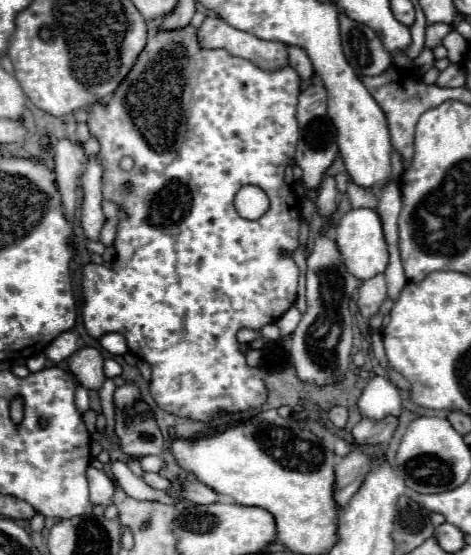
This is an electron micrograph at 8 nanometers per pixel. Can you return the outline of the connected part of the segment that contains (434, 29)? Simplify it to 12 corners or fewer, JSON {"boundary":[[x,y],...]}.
{"boundary":[[427,27],[425,45],[435,49],[453,27]]}

